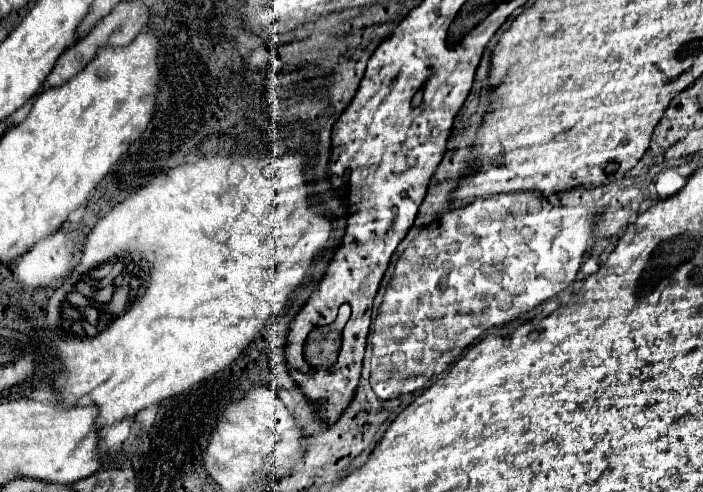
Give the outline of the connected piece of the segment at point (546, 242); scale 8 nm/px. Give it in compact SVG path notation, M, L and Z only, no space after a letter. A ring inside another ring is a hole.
M515 192L509 196L489 196L485 200L477 200L477 202L469 204L465 208L449 210L443 216L439 216L437 220L433 220L433 224L429 224L429 228L427 226L421 228L417 232L417 236L411 240L411 244L405 248L405 252L397 258L393 276L387 284L387 292L383 296L383 302L379 306L377 318L375 318L373 336L371 336L371 342L373 342L371 388L377 394L377 398L379 400L393 400L393 398L399 398L403 394L413 394L415 390L425 386L427 378L441 374L457 358L457 350L471 346L481 334L485 334L491 328L503 328L503 326L517 322L527 312L531 312L535 306L543 304L545 300L551 300L561 290L565 290L575 280L575 276L581 268L585 250L587 250L591 236L593 236L593 226L595 226L595 216L587 204L579 204L579 206L569 208L569 206L561 206L561 204L551 204L545 196L541 196L537 192Z

